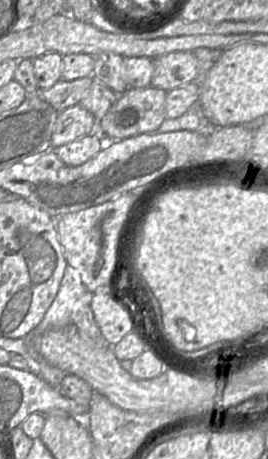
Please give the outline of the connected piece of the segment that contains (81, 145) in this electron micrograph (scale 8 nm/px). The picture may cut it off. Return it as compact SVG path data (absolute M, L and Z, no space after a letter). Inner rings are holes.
M96 131L55 149L59 159L68 166L79 166L101 151L101 134Z

